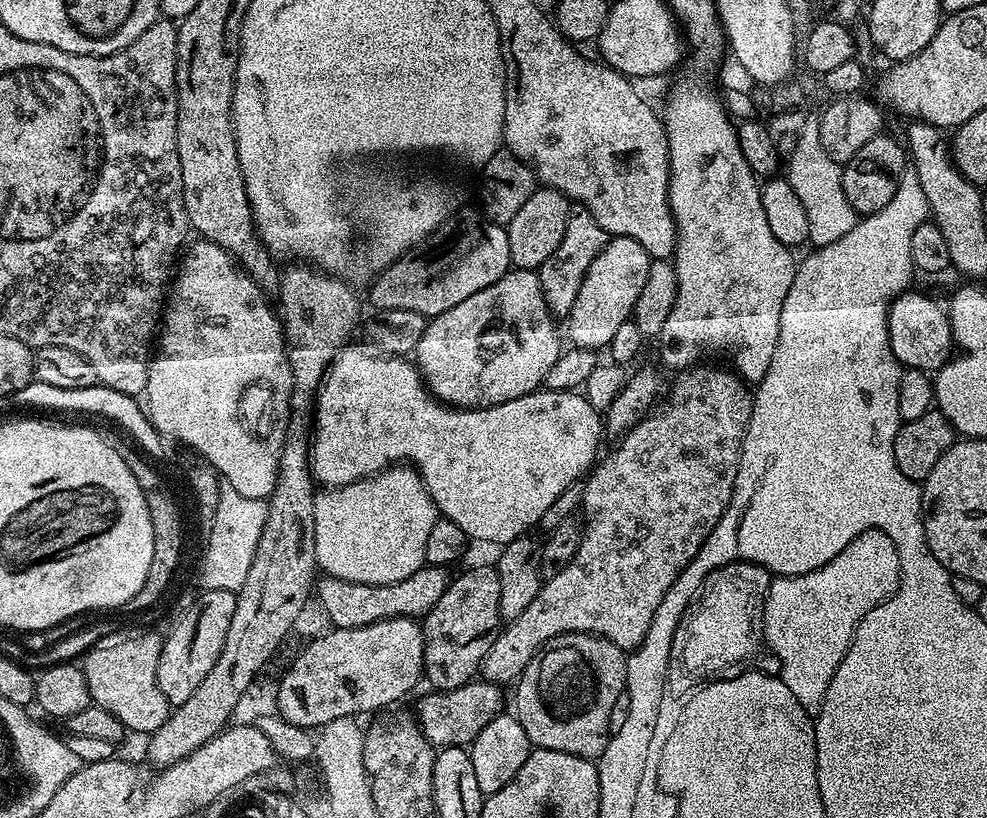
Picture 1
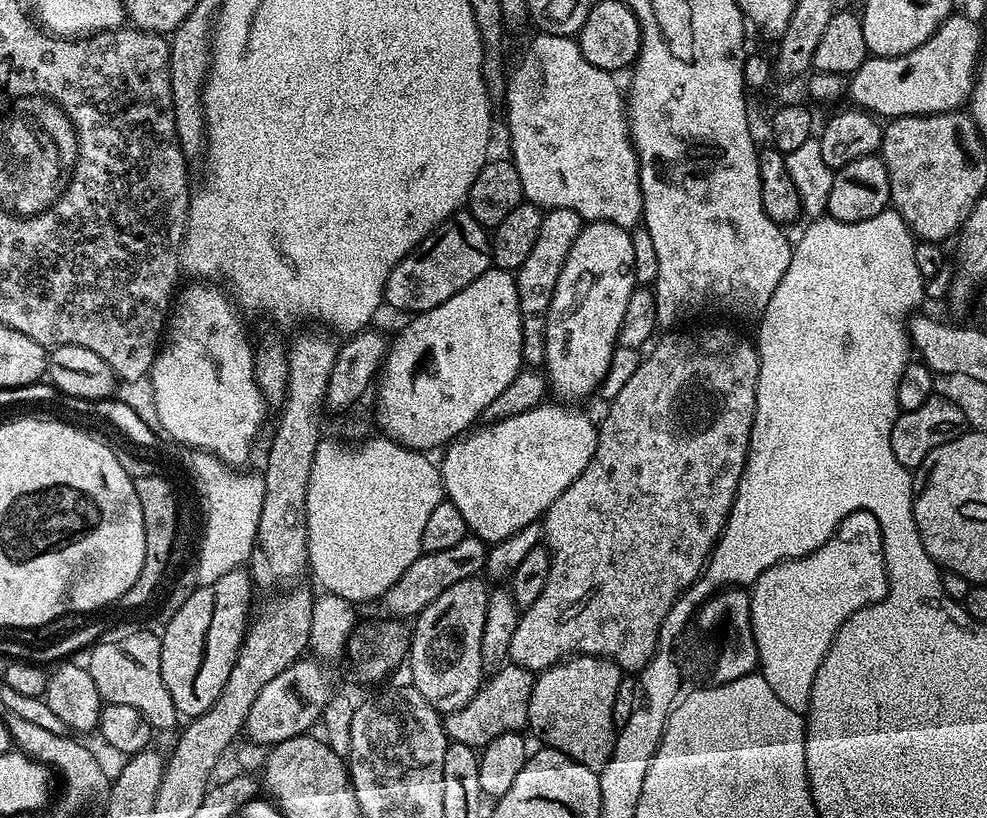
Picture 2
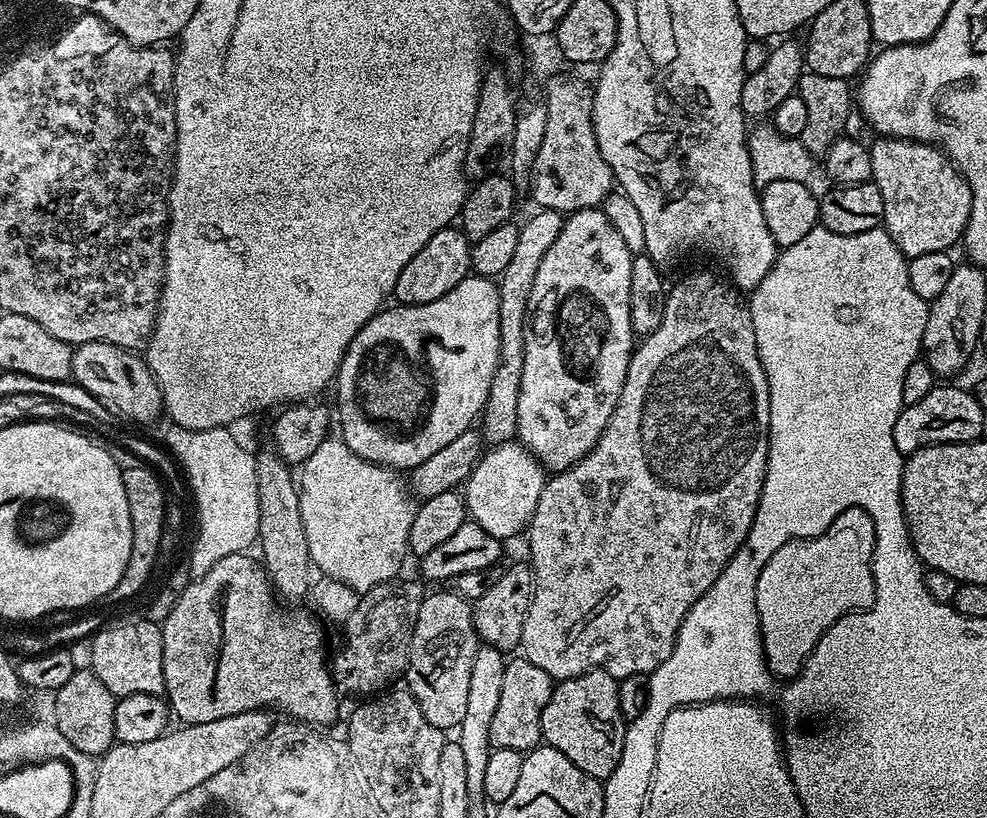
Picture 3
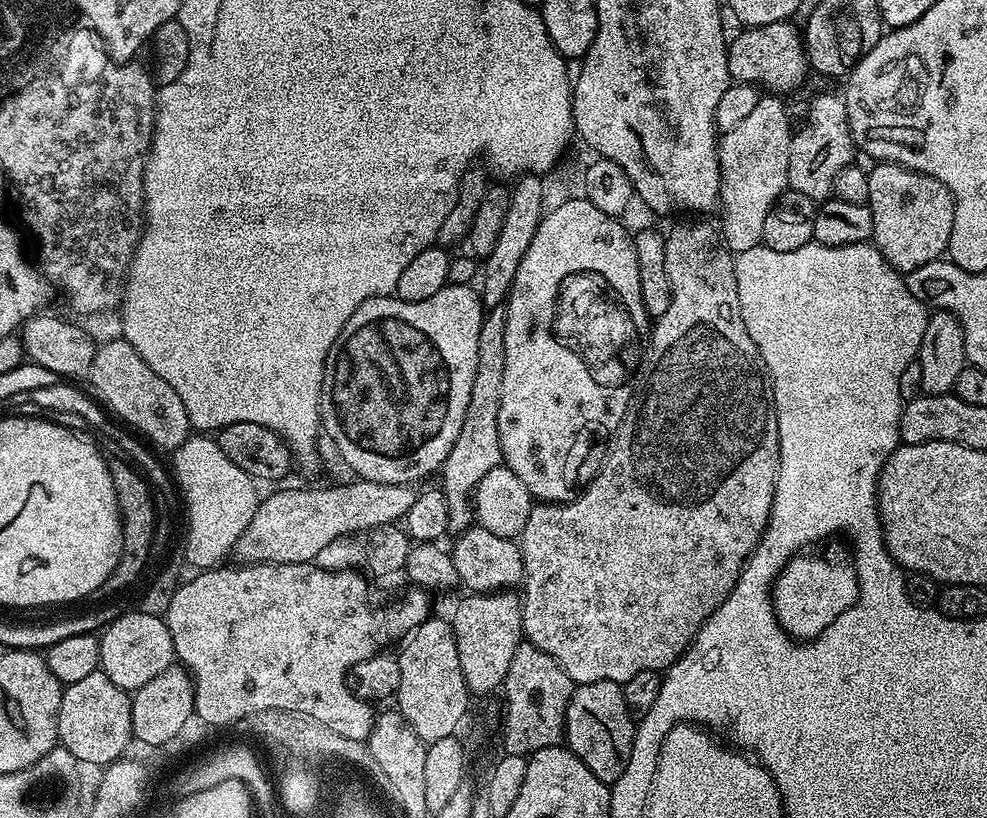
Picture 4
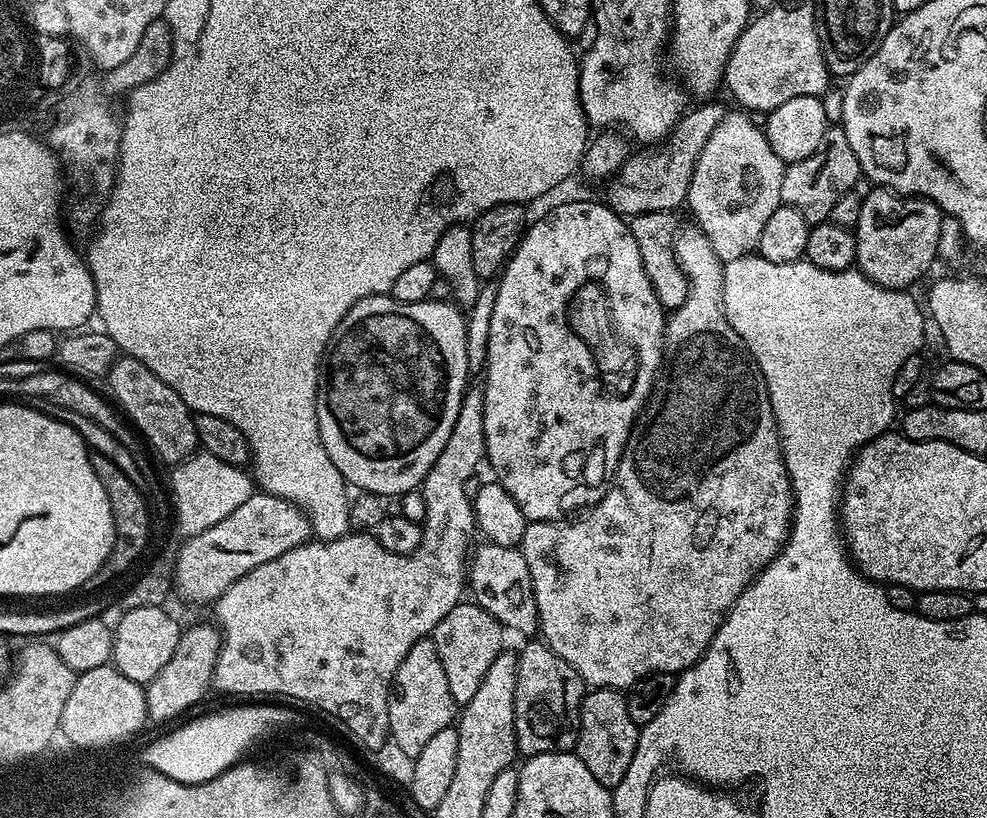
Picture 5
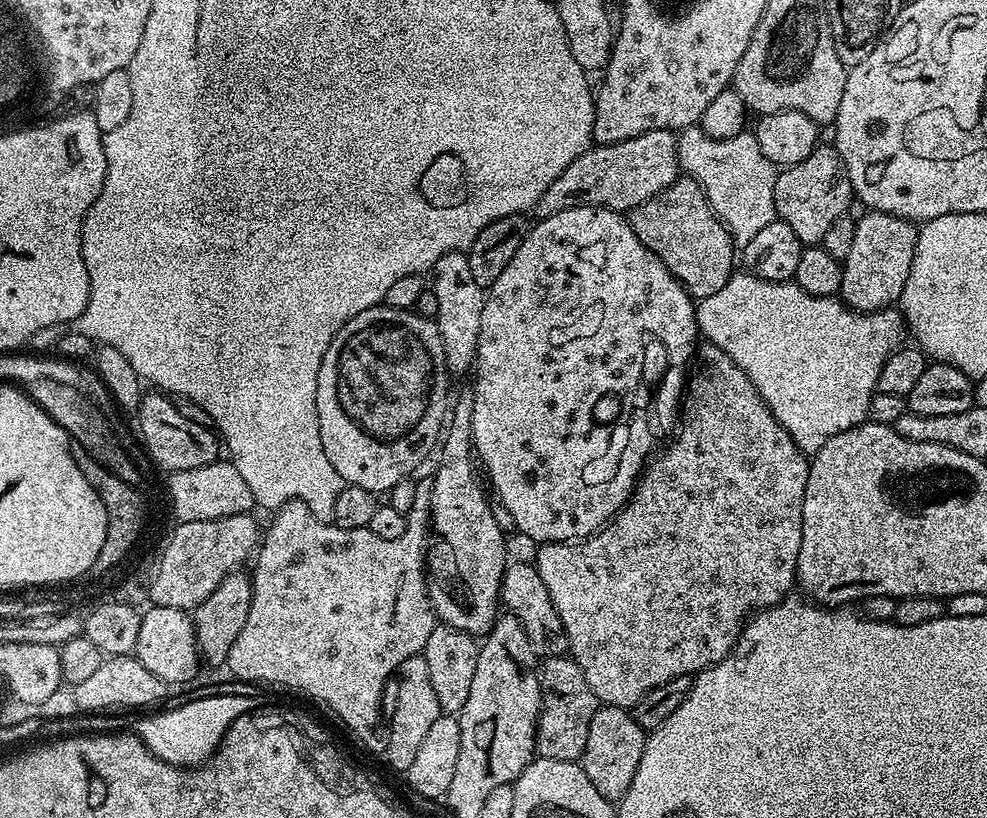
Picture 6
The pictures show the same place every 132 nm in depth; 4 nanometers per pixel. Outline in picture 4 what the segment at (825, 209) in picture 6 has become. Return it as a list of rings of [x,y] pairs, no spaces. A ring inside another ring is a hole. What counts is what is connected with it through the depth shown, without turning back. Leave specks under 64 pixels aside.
[[[843,95],[816,96],[808,104],[808,121],[804,128],[797,127],[790,146],[790,166],[788,167],[788,188],[793,192],[806,194],[806,198],[823,202],[832,196],[832,187],[838,174],[853,163],[852,155],[857,155],[856,143],[852,141],[852,131],[848,125],[848,111]]]

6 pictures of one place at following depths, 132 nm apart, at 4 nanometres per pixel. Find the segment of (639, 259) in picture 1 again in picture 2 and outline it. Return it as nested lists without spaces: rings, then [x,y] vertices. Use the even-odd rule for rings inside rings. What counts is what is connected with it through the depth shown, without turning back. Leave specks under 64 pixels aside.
[[[593,220],[581,227],[578,238],[566,262],[562,274],[558,274],[556,289],[546,313],[544,326],[544,363],[548,387],[551,395],[560,402],[580,402],[604,380],[608,372],[608,363],[612,360],[612,351],[617,351],[618,326],[622,326],[622,314],[626,312],[626,302],[630,294],[638,287],[634,278],[634,242],[632,232],[610,222]]]

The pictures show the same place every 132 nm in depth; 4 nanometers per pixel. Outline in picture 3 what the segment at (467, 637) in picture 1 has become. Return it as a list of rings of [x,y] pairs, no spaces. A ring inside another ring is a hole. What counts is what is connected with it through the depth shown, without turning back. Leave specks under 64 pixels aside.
[[[429,591],[421,602],[421,609],[418,610],[417,622],[413,628],[412,644],[409,646],[406,688],[412,693],[418,706],[422,706],[422,714],[426,714],[426,722],[430,722],[430,726],[441,730],[456,730],[466,714],[466,697],[470,691],[470,666],[474,666],[478,637],[472,619],[473,605],[456,591],[447,591]]]

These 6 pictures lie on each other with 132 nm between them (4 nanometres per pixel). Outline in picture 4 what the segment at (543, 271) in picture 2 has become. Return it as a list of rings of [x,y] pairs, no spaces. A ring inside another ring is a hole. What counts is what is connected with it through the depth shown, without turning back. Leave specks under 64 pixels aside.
[[[503,307],[491,309],[485,315],[482,322],[482,330],[478,334],[478,370],[474,374],[474,387],[470,390],[470,406],[466,406],[466,418],[462,418],[462,430],[458,430],[458,438],[454,442],[454,446],[450,450],[450,454],[444,460],[442,469],[442,477],[444,476],[444,484],[442,483],[442,491],[446,496],[446,506],[450,510],[450,522],[448,523],[449,533],[459,534],[466,529],[473,527],[474,524],[474,493],[478,482],[482,482],[482,478],[486,478],[486,474],[490,474],[490,470],[501,467],[504,455],[502,454],[502,442],[498,438],[498,406],[502,402],[502,374],[506,370],[506,311]]]

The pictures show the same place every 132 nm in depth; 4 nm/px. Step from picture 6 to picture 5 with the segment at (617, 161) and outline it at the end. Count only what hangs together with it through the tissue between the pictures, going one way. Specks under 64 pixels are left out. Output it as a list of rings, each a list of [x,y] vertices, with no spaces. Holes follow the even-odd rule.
[[[704,102],[701,108],[685,111],[680,123],[672,129],[670,135],[659,146],[647,150],[636,150],[629,155],[628,161],[615,176],[607,181],[603,199],[609,208],[619,212],[625,218],[641,216],[644,212],[670,212],[680,207],[688,199],[690,182],[698,154],[706,146],[706,138],[714,134],[714,126],[722,122],[726,108],[720,104]]]

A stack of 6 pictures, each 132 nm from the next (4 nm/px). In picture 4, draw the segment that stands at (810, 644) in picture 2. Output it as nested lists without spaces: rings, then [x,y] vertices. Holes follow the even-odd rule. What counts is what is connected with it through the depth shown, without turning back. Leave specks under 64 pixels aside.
[[[832,544],[821,556],[797,554],[772,582],[772,609],[780,629],[797,642],[814,639],[838,614],[846,614],[860,599],[860,580],[849,549]]]

